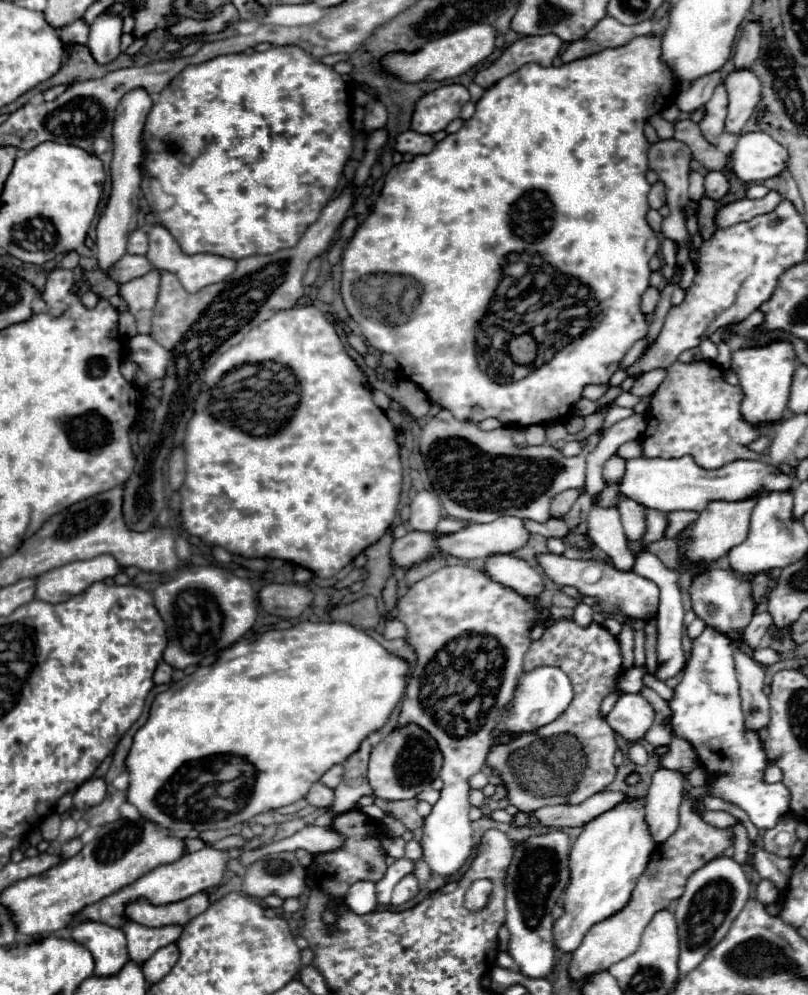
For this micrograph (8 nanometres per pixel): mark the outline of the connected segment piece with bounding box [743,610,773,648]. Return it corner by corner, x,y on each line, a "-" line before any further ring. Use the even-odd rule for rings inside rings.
767,610
757,612
757,614
753,616
753,620
751,620
751,624
749,624
747,630
745,630
743,642
745,642
747,646
751,646
751,648
757,648
759,642
761,642
761,638
765,636
767,628
771,626
771,622
773,622
773,618
771,618
771,614
769,614

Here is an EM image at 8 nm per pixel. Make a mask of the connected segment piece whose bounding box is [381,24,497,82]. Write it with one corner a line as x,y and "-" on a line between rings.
473,24
465,30
459,30
455,34
443,36
439,40
427,42
419,52
415,54
389,54
381,60
387,72
399,76
405,82
419,82
419,80
447,80
465,74
475,64
483,62
493,50
495,50
495,36
497,30
489,24

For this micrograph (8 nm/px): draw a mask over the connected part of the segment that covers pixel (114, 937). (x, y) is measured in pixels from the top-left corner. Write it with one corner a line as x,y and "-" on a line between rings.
81,922
73,928
73,940
85,946
95,960
95,976
109,978
129,960
127,942
121,928
99,922

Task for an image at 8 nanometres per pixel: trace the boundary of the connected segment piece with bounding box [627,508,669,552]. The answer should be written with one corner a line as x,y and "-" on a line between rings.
645,508
645,520
647,520
647,524
645,524
645,532
641,534
641,538
639,540
627,540
627,546
631,552
639,552
639,550
647,548
649,544
665,538
665,528
669,524
665,512

